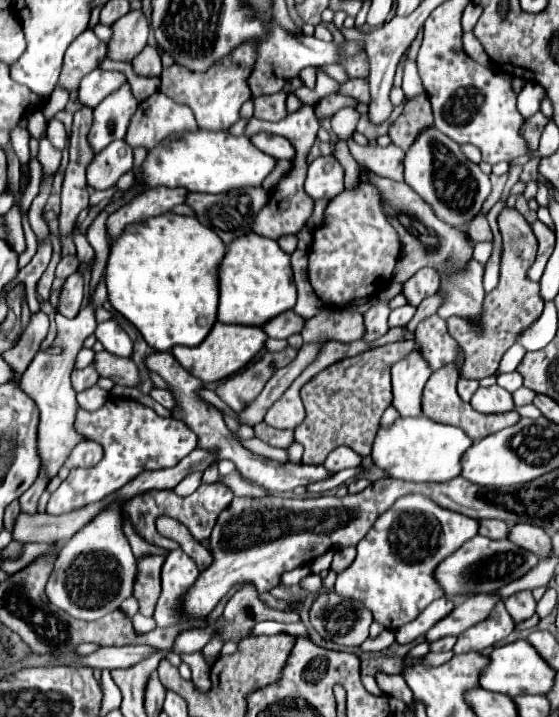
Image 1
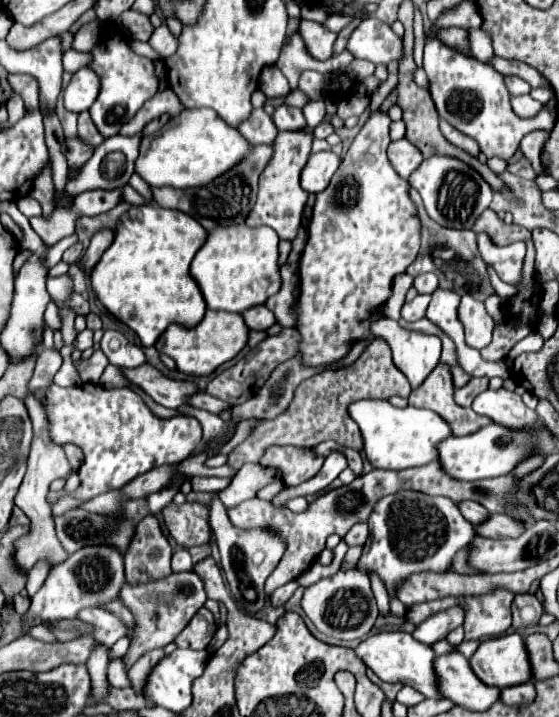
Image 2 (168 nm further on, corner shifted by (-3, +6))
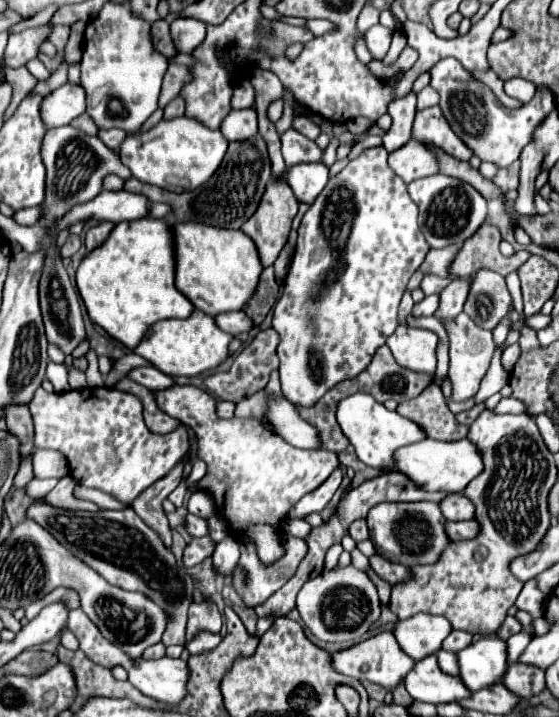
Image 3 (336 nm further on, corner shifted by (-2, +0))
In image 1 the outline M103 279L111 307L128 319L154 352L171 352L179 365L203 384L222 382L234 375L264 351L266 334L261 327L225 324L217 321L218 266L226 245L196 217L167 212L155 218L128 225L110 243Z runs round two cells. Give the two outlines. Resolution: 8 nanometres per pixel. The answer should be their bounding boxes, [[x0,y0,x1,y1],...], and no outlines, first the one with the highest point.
[[103,212,226,352],[170,321,267,384]]

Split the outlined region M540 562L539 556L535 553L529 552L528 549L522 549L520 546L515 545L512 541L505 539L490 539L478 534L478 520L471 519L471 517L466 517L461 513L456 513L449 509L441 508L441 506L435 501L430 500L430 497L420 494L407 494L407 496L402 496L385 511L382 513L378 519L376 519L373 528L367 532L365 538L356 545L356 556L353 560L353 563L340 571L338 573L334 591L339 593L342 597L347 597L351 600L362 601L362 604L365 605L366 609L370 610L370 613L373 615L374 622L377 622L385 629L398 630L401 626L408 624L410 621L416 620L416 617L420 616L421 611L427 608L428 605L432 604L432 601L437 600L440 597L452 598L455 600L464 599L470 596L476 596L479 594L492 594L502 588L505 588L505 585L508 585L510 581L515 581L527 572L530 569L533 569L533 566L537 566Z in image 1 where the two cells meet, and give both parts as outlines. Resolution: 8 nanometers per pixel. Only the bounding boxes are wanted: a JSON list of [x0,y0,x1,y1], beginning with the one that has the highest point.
[[334,494,478,630],[434,535,540,600]]

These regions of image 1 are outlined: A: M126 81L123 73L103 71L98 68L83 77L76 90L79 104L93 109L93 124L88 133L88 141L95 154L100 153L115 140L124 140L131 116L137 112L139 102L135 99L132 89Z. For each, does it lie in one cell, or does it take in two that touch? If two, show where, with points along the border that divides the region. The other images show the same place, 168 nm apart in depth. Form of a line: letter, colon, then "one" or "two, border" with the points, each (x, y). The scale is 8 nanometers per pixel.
A: two, border (125, 82), (107, 94), (93, 109)

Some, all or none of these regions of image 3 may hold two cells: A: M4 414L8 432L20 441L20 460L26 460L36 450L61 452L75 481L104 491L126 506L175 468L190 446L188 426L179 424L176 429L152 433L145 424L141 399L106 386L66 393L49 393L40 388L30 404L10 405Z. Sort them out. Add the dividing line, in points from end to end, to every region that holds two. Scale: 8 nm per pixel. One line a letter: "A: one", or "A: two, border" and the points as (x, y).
A: two, border (28, 405), (27, 408), (33, 424), (33, 444), (36, 449)

